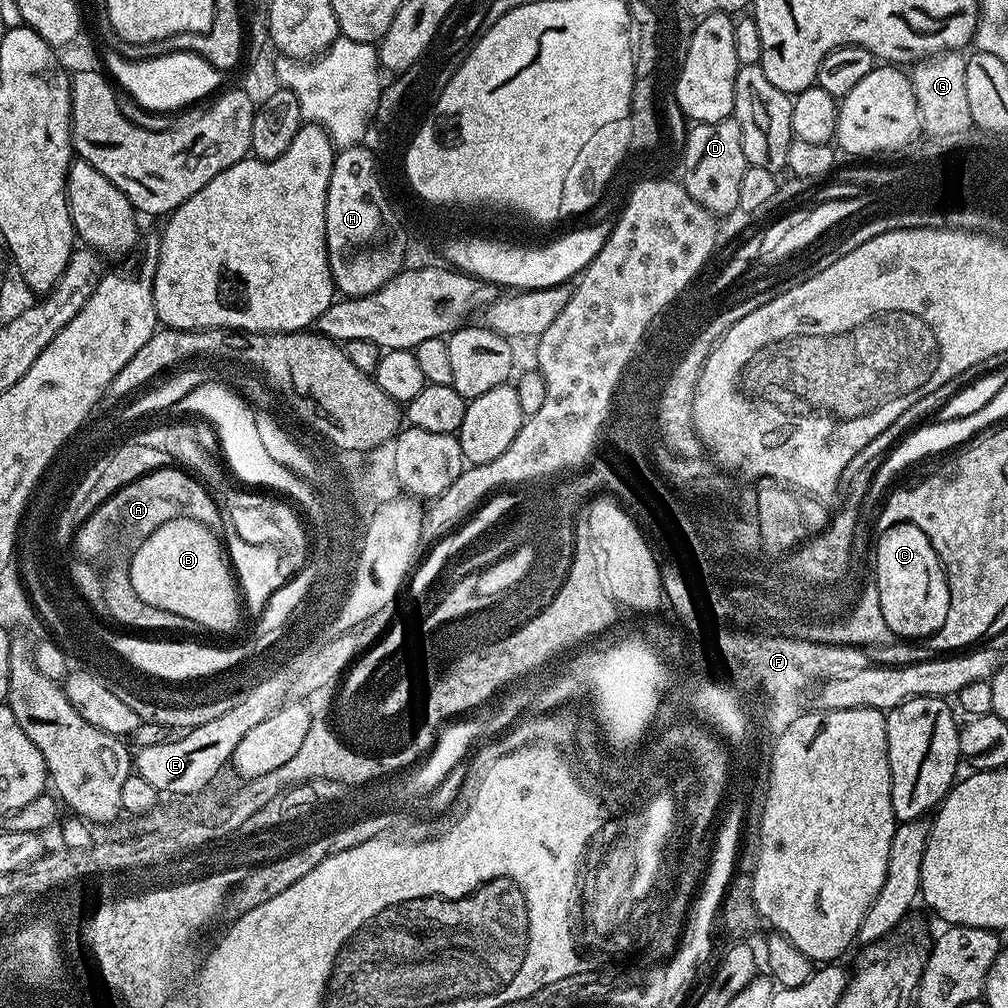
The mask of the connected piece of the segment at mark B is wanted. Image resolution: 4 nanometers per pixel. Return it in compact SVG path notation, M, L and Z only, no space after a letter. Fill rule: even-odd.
M186 518L158 526L134 554L129 566L130 582L142 602L190 618L202 630L228 632L242 617L242 601L221 541L212 536L213 529Z

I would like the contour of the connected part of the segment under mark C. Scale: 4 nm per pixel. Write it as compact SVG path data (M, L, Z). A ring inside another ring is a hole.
M900 526L890 532L874 532L874 585L878 592L884 622L890 622L888 632L901 641L922 640L938 626L944 634L944 624L952 610L952 580L940 570L940 560L932 542L912 526Z

